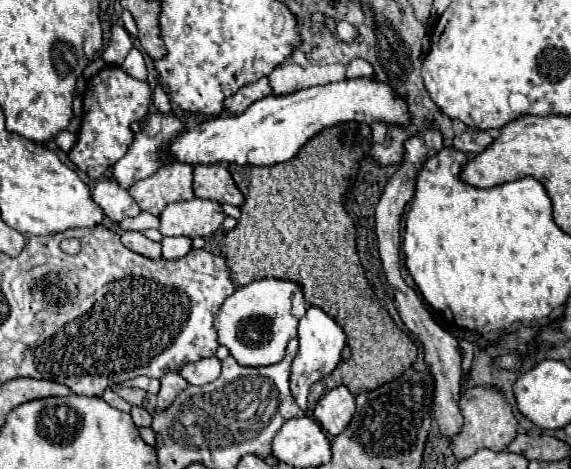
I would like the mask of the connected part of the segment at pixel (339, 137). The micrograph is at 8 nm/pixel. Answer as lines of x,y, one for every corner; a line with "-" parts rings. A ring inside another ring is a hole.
342,123
314,135
290,161
270,165
270,167
228,165
234,183
244,195
244,205
240,207
242,215
238,219
238,225
226,233
224,243
220,247
222,257
226,257
226,265
230,269
230,279
236,287
244,287
252,281
266,279
266,277
294,281
302,285
304,297
310,305
318,305
320,309
326,309
326,313
330,313
330,317
334,317
334,321
342,325
354,359
348,361
344,359
328,377
322,379
322,383
326,389
346,385
350,391
354,391
354,395
390,383
392,379
400,377
404,367
412,365
412,361
416,359
416,347
412,345
408,335
404,335
396,327
390,315
382,309
378,297
372,295
374,291
364,277
364,269
356,253
354,221
348,217
344,209
344,193
352,177
354,157
362,155
356,137
358,137
358,125

